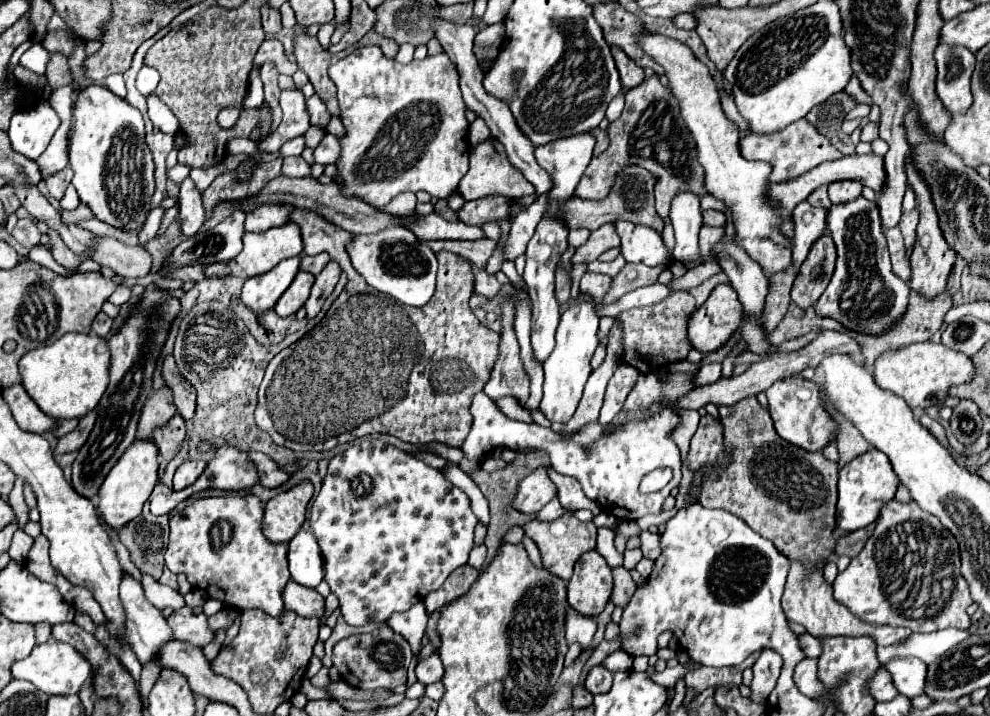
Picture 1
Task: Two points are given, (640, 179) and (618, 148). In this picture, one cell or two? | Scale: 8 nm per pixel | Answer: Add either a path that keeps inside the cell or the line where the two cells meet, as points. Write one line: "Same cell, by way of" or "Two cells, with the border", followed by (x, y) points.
Two cells, with the border (613, 188), (616, 176), (624, 172), (625, 167), (643, 167), (650, 174), (653, 174), (655, 178), (654, 204)

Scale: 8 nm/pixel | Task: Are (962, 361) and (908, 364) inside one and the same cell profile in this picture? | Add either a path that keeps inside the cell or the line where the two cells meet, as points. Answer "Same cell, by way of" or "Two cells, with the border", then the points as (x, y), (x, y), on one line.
Same cell, by way of (935, 354)

